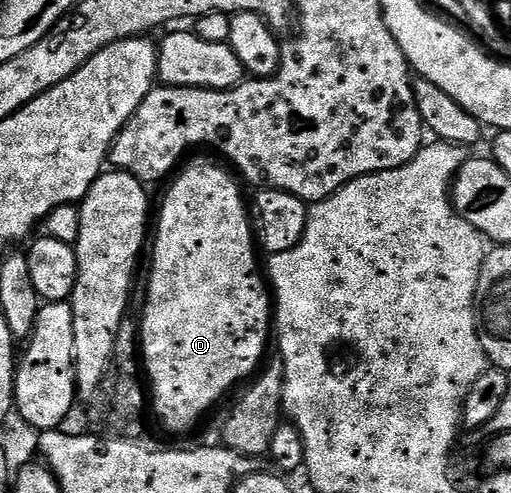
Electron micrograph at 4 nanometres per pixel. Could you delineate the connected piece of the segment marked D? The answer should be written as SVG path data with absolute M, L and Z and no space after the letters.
M192 167L188 172L185 173L185 175L179 175L180 174L177 174L175 176L175 179L177 178L176 184L174 184L173 187L169 189L168 196L165 197L164 204L162 204L160 207L160 224L158 224L157 227L155 224L154 227L154 235L156 231L156 244L154 244L152 247L152 272L150 272L148 275L148 300L146 300L144 303L144 316L142 316L140 319L140 347L142 350L144 350L144 355L142 354L142 367L146 372L147 386L150 388L150 411L154 416L154 419L156 415L157 421L160 422L166 430L173 431L173 433L176 435L182 434L183 431L190 430L191 427L194 426L195 423L198 422L199 419L202 418L203 415L206 414L207 411L210 410L211 407L214 406L215 403L218 402L219 399L222 398L223 395L231 389L232 386L235 385L235 383L242 382L243 379L247 377L247 375L252 377L257 374L258 368L261 366L262 360L265 358L264 346L266 346L268 343L268 331L270 335L270 291L266 286L265 276L261 274L261 272L261 276L258 272L256 272L257 248L254 246L254 228L250 222L250 211L246 206L246 199L244 203L243 197L240 196L239 185L236 184L235 181L232 180L231 177L228 176L227 173L224 172L220 167Z

